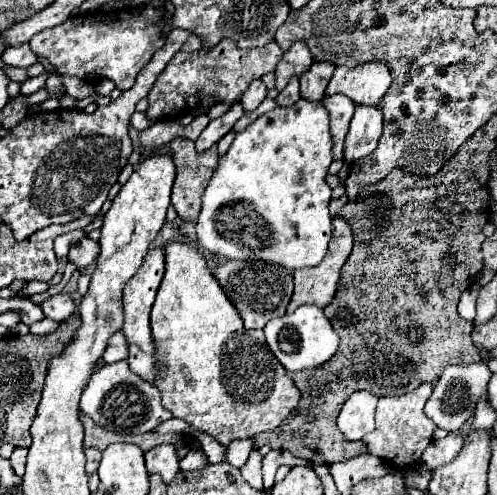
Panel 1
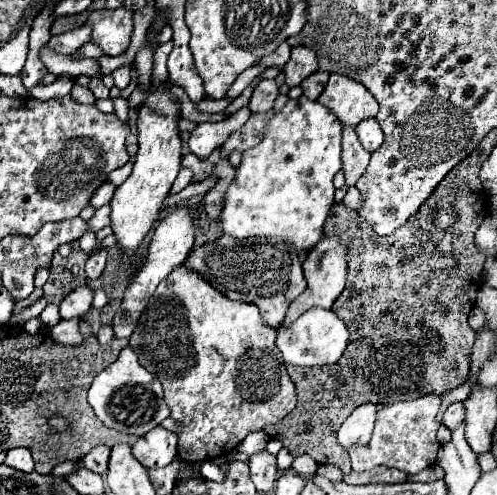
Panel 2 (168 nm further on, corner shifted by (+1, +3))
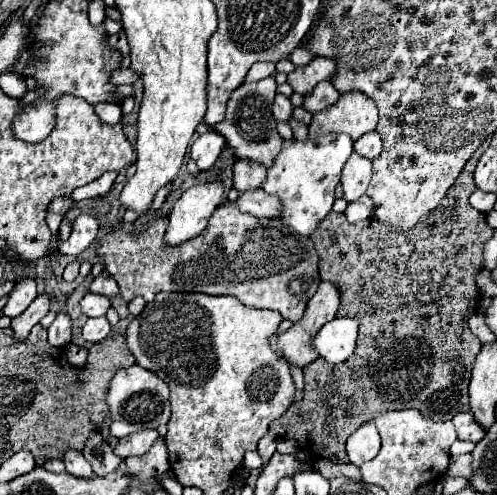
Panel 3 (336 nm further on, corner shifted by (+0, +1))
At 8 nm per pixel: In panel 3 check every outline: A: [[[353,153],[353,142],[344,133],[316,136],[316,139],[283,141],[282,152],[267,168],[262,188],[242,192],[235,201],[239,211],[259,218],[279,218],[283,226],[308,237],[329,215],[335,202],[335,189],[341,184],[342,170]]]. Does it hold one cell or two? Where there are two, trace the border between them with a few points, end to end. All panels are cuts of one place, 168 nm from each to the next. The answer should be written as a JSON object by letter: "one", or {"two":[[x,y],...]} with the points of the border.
{"A":{"two":[[261,189],[269,194],[273,194],[282,204],[282,209],[278,216]]}}

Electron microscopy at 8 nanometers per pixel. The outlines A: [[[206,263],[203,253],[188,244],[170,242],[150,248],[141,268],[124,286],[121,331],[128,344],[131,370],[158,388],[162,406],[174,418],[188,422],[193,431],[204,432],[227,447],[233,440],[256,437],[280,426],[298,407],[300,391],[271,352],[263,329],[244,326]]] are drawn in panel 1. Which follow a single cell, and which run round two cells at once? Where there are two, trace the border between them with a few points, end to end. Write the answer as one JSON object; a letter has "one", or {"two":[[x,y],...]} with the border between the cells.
{"A":{"two":[[162,246],[165,269],[149,313],[156,372],[153,382]]}}

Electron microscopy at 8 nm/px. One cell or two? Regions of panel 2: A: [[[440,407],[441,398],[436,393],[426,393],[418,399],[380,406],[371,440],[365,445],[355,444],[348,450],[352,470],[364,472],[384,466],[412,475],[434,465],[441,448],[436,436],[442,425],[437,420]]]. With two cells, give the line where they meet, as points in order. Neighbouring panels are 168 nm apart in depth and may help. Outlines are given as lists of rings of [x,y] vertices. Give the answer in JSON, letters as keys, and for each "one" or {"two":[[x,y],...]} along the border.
{"A":"one"}

